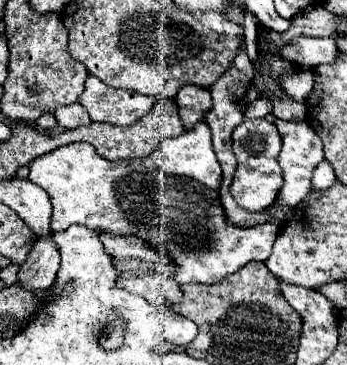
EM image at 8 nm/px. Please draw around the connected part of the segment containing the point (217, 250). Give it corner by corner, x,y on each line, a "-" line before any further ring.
206,121
198,127
178,135
174,139
164,139
148,157
130,161
106,161
102,159
90,143
72,143
58,147
30,163
28,179
42,187
52,201
52,231
64,231
72,223
80,223
94,231
110,231
112,235
134,235
142,239
148,247
164,251
172,257
176,267
174,279
178,283
204,283
214,285
222,281
228,273
236,273
250,261
266,261
272,253
274,239
280,229
280,221
270,217
266,223
254,227
234,225
220,203
220,183
222,169
212,149
212,135

